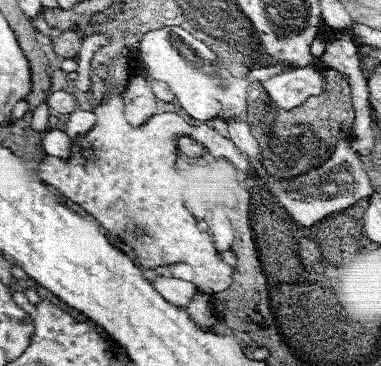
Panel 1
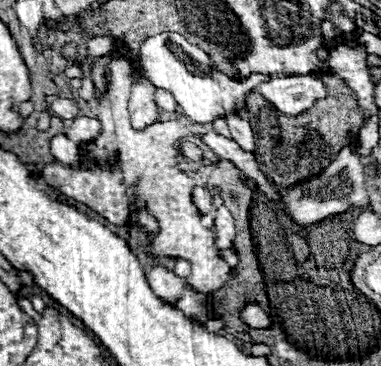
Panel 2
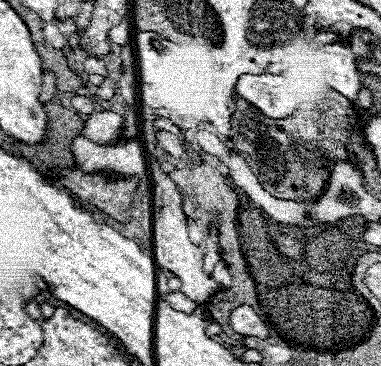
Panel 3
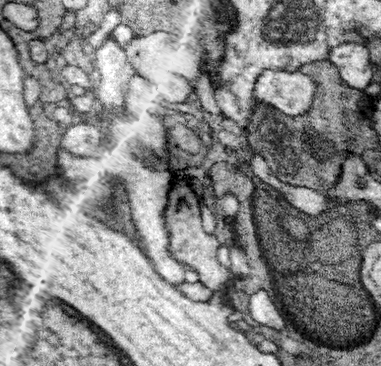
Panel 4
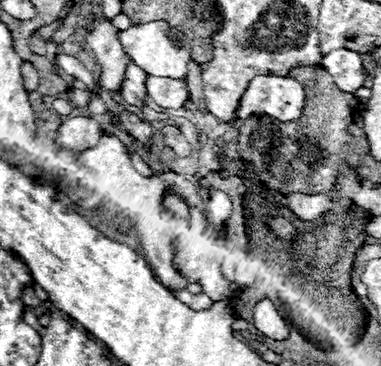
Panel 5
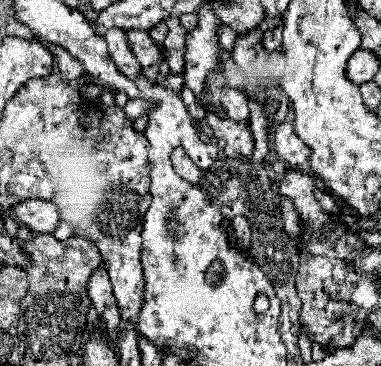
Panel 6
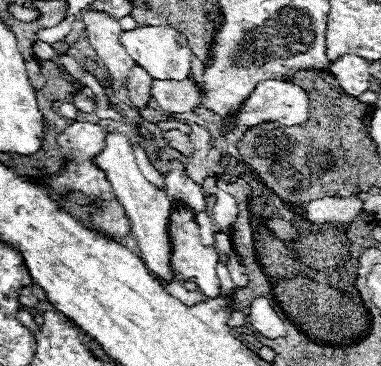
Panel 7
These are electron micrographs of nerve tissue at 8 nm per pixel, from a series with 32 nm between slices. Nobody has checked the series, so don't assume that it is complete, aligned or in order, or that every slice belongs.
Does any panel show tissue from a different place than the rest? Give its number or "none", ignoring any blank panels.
6

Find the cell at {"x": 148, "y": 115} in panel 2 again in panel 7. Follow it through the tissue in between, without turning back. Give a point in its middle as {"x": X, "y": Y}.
{"x": 139, "y": 83}

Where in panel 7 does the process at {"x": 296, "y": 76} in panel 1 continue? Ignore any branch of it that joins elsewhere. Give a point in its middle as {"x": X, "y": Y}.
{"x": 274, "y": 101}

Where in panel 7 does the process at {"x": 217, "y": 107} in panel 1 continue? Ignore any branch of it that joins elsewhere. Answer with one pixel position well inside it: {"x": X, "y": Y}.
{"x": 164, "y": 52}

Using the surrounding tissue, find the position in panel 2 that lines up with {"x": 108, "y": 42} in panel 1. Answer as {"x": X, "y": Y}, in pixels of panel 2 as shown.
{"x": 108, "y": 49}

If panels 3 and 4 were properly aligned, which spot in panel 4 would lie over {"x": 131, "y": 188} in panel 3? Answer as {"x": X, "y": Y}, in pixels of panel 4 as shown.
{"x": 117, "y": 184}

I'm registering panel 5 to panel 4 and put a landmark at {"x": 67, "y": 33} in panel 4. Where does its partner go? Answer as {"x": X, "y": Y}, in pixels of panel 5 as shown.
{"x": 65, "y": 23}

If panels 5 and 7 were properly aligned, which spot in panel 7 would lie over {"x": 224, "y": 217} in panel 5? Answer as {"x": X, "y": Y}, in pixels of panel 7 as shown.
{"x": 230, "y": 220}

